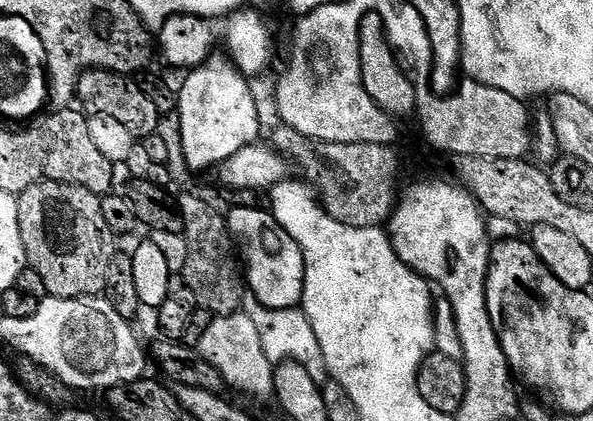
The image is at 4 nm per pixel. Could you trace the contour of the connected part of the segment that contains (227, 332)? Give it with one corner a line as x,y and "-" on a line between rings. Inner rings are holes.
238,311
232,314
222,314
213,320
202,333
196,347
197,353
210,366
222,373
228,373
235,367
235,381
239,388
253,395
267,395
276,392
275,365
267,359
259,329
250,314

